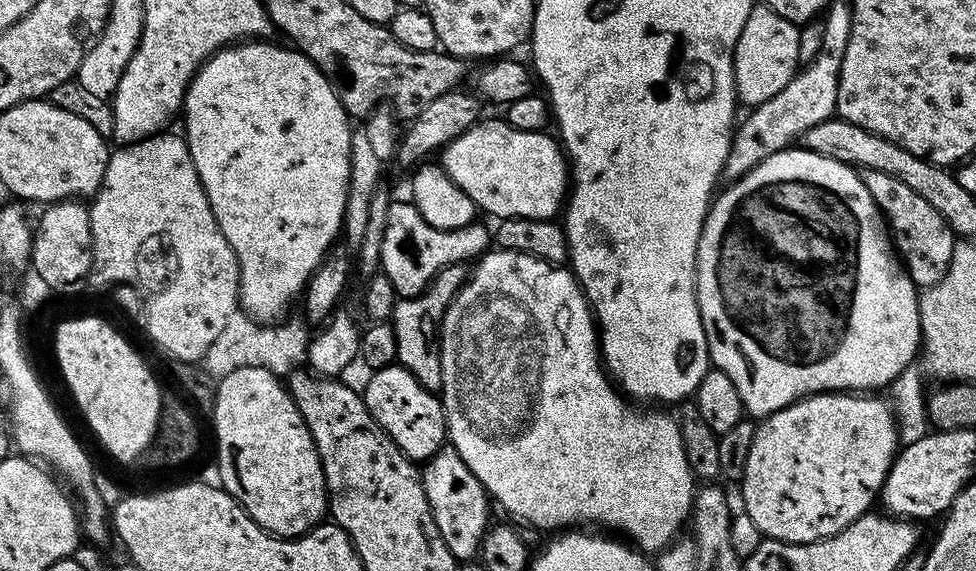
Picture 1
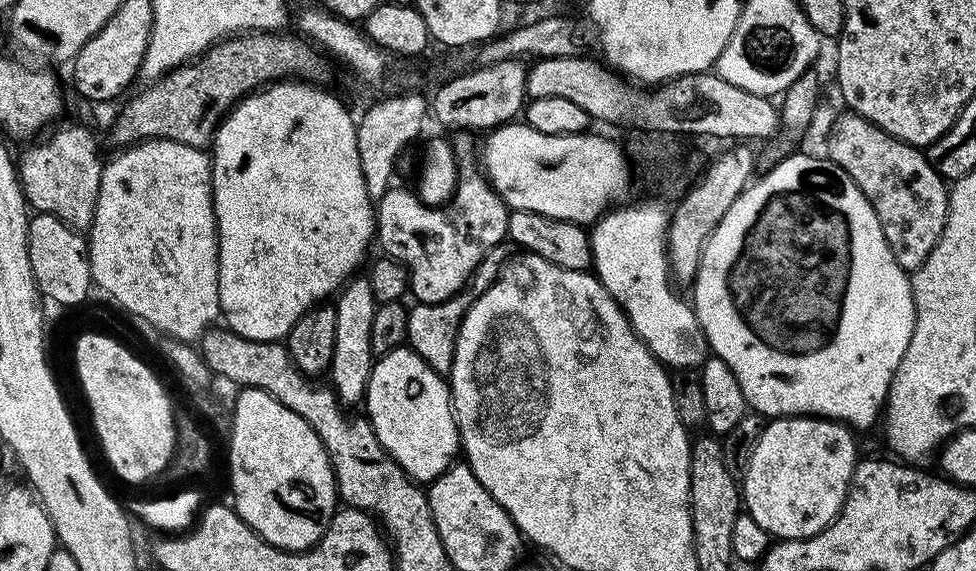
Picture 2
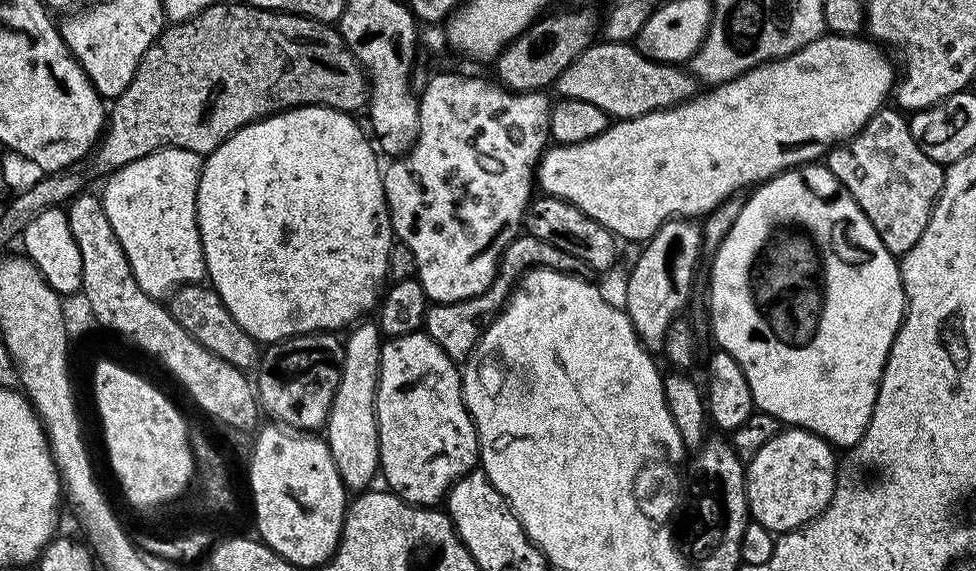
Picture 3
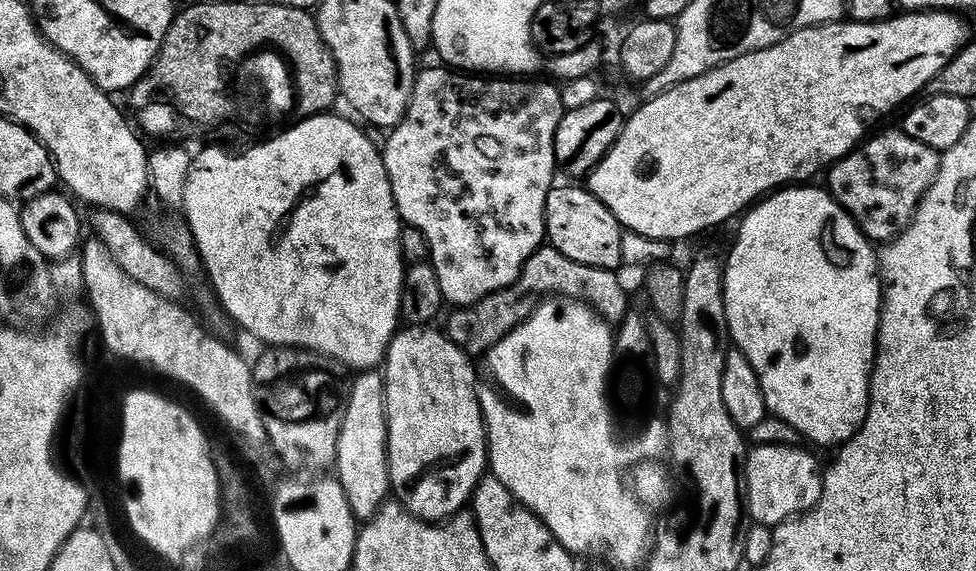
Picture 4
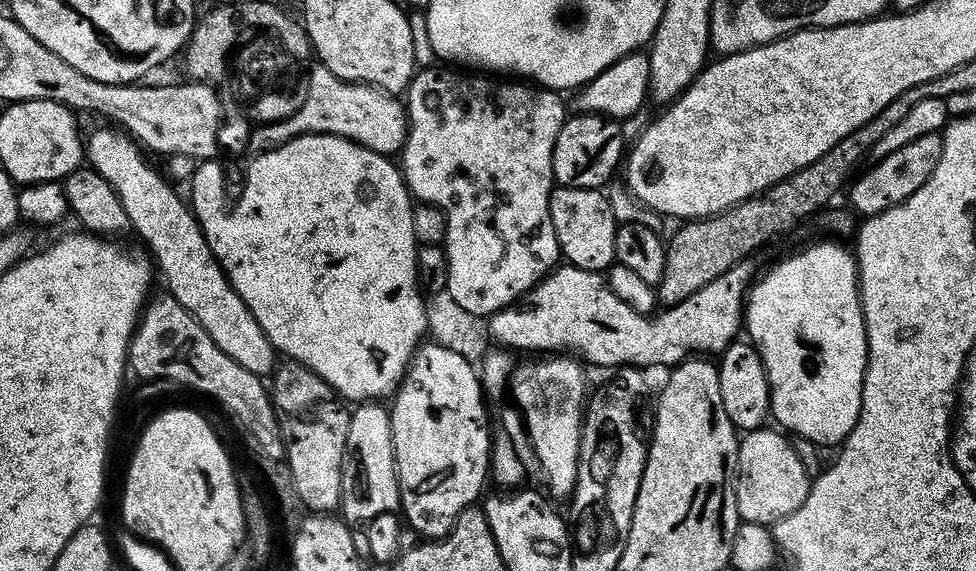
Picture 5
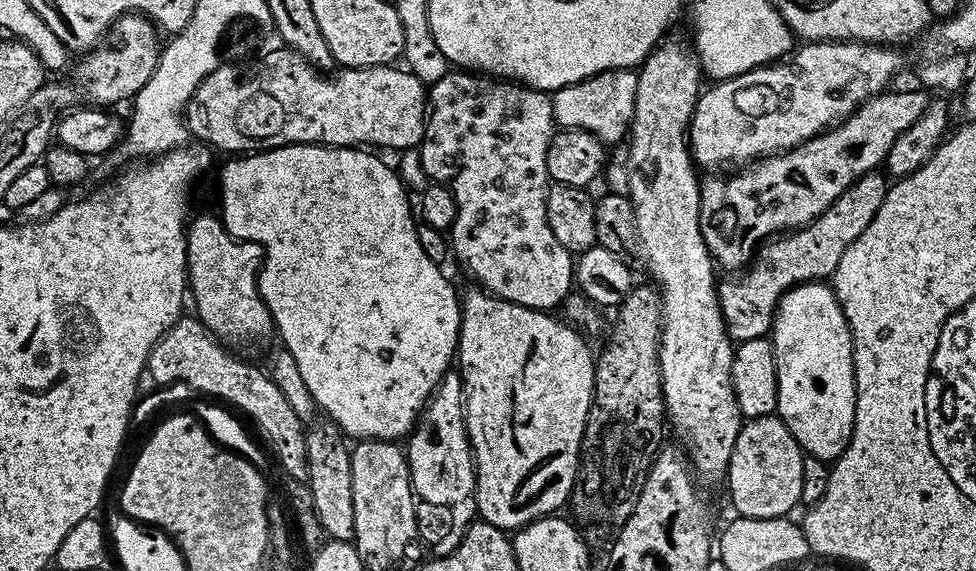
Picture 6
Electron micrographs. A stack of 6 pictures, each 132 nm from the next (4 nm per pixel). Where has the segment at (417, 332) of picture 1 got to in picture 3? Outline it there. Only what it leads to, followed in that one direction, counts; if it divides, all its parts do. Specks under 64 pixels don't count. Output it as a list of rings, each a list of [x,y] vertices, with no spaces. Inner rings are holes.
[[[527,234],[515,236],[502,254],[494,282],[490,282],[490,286],[486,286],[482,294],[474,294],[474,298],[449,304],[433,303],[424,319],[423,331],[427,332],[431,340],[438,342],[438,346],[442,346],[442,350],[451,360],[467,361],[476,349],[476,343],[480,341],[485,328],[503,310],[504,304],[512,295],[516,285],[520,283],[524,273],[532,268],[549,268],[555,272],[566,272],[574,276],[584,276],[586,272],[585,264],[578,258],[566,254],[566,250],[558,250],[558,246],[550,246],[550,242],[542,242],[542,238],[534,238]]]

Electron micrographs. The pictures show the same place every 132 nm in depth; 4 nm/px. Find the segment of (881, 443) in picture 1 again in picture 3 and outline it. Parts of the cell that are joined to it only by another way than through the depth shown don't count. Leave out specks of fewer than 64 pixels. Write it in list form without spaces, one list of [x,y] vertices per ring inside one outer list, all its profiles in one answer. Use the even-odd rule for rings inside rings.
[[[789,427],[770,438],[746,466],[751,519],[774,534],[783,534],[822,515],[836,489],[835,455],[832,445],[804,428]]]

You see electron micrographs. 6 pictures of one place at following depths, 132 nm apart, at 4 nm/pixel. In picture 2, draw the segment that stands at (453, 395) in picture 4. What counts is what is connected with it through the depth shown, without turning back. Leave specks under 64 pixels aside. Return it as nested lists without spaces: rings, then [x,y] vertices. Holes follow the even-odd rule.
[[[407,346],[398,350],[390,350],[390,354],[379,357],[372,365],[372,373],[368,379],[366,405],[368,404],[367,419],[372,422],[372,429],[382,442],[382,446],[392,455],[394,462],[408,479],[413,482],[431,482],[443,474],[453,464],[457,463],[462,452],[460,443],[460,428],[456,425],[456,416],[452,412],[452,393],[450,384],[445,377],[438,375],[413,348]]]

